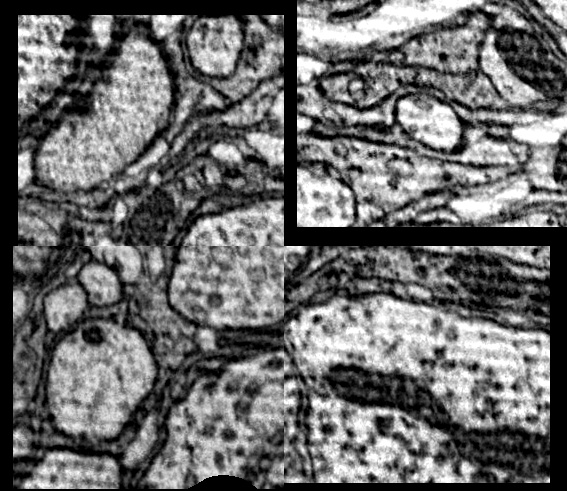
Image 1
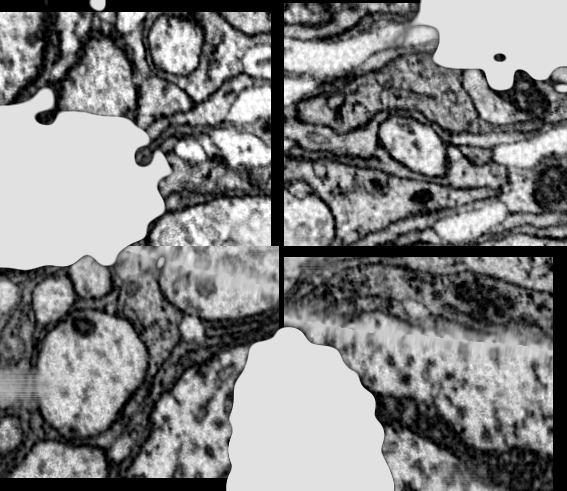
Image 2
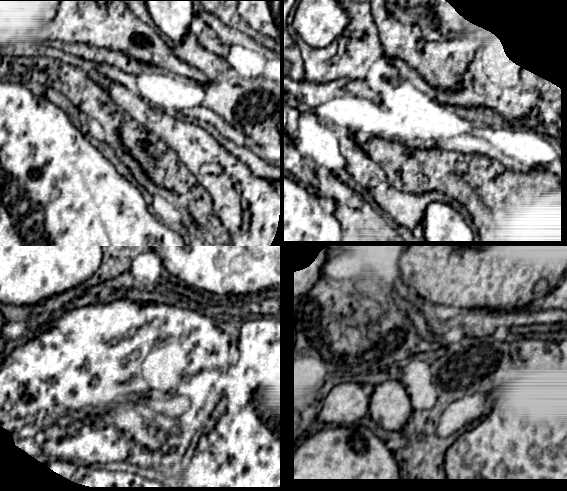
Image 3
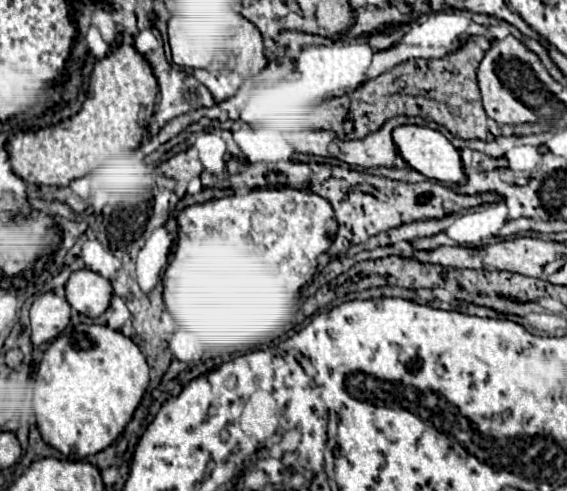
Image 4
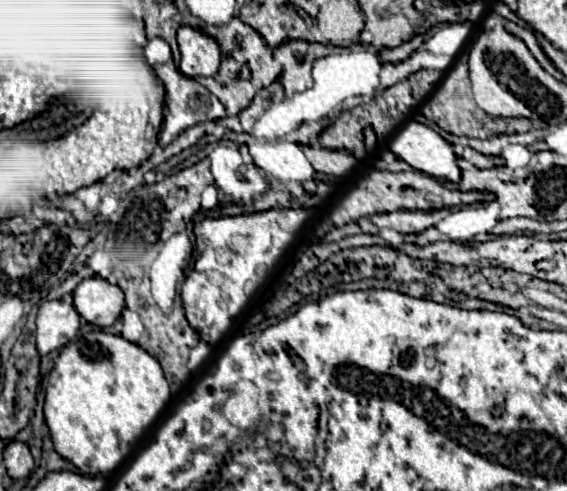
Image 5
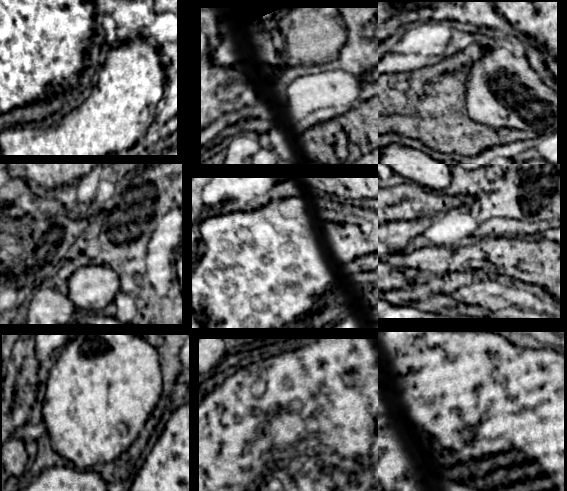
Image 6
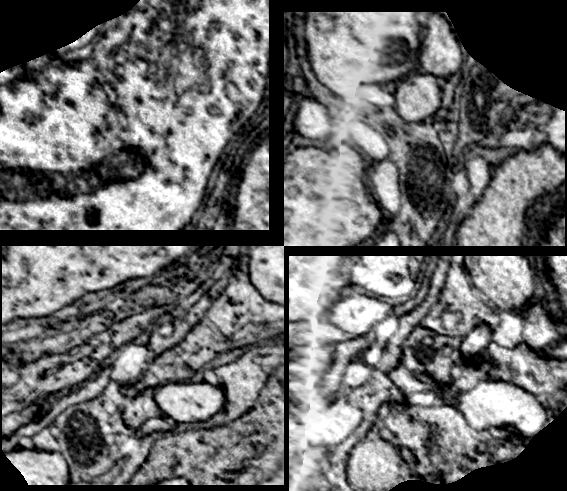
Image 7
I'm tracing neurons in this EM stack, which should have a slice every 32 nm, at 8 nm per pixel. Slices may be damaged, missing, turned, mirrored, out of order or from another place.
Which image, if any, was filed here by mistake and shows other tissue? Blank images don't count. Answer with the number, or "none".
none

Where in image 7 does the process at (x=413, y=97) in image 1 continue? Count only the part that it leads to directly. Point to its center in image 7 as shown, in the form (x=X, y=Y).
(x=201, y=401)

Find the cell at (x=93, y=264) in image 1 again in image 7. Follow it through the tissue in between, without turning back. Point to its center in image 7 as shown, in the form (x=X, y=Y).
(x=417, y=97)

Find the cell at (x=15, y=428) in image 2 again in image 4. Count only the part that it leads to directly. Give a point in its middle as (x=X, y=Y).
(x=5, y=452)

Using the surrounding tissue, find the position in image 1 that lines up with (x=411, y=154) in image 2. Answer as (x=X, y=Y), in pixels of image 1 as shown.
(x=431, y=134)

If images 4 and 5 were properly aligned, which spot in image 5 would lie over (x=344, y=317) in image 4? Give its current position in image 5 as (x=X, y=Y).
(x=334, y=310)

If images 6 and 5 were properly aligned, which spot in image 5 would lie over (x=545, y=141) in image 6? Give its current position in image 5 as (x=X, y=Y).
(x=557, y=132)

